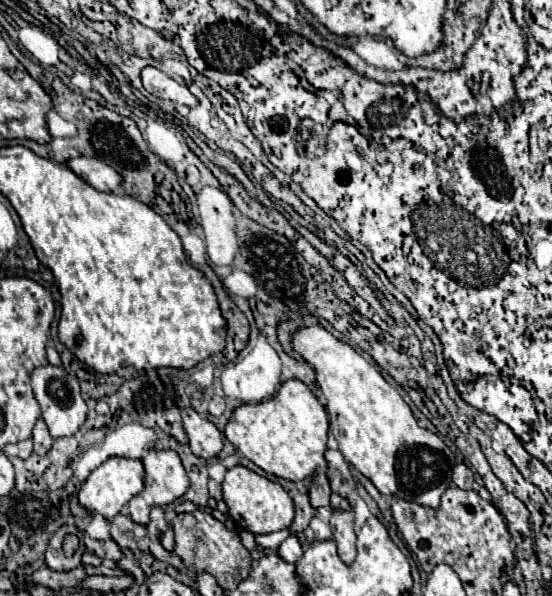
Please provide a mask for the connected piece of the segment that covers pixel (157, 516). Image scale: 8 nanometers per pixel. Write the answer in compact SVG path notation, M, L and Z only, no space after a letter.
M154 507L152 509L150 523L146 525L146 529L148 529L148 535L150 537L160 537L162 533L166 533L168 523L166 523L166 515L164 515L164 509L162 507Z

